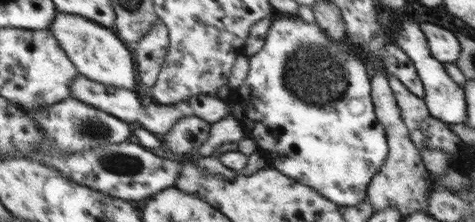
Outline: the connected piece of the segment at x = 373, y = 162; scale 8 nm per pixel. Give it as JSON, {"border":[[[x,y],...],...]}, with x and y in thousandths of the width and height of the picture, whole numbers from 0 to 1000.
{"border":[[[625,72],[579,90],[566,135],[558,212],[526,257],[524,347],[512,387],[499,401],[501,423],[491,468],[480,468],[478,446],[423,423],[394,459],[364,473],[318,459],[303,477],[284,410],[225,387],[171,333],[145,383],[145,405],[152,410],[149,432],[160,446],[238,514],[263,550],[293,550],[333,617],[356,604],[364,563],[392,523],[411,518],[442,554],[495,527],[512,559],[520,617],[541,640],[545,671],[575,694],[566,694],[566,721],[575,730],[571,748],[674,860],[684,892],[699,896],[716,928],[752,928],[775,892],[775,838],[811,721],[817,671],[806,563],[785,523],[781,342],[773,324],[768,279],[747,252],[739,203],[731,180],[705,194],[701,176],[693,176],[667,99],[642,99]]]}

